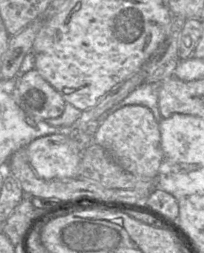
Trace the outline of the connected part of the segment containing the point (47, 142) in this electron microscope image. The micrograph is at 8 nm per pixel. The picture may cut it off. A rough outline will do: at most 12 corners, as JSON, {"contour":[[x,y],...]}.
{"contour":[[64,134],[26,147],[43,179],[77,177],[81,153]]}

